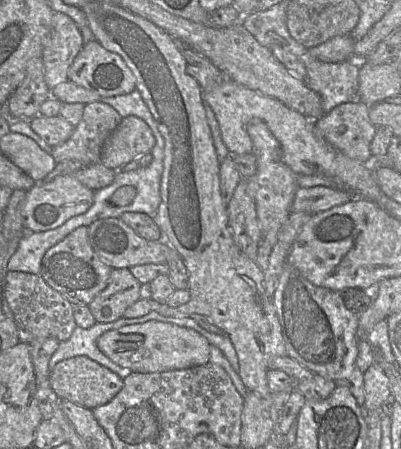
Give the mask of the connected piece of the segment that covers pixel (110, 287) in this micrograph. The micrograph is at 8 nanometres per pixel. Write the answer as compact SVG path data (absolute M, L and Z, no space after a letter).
M128 268L112 269L107 286L88 305L96 322L122 318L126 309L141 299L141 285Z

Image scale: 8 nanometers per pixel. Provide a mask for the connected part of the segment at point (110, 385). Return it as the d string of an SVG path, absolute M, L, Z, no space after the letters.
M75 356L54 366L49 375L49 384L61 400L94 409L110 402L120 392L123 379L86 356Z

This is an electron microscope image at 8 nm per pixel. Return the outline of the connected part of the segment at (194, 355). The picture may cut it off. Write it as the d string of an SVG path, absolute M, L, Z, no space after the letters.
M160 321L107 331L98 338L97 346L114 363L137 373L181 370L210 362L211 345L205 337L193 329Z

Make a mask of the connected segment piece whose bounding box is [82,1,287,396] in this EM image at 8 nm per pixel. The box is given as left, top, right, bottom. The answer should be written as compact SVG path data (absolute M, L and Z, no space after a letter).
M92 1L85 4L82 7L85 13L89 27L94 34L95 40L97 40L104 48L109 51L119 54L123 60L126 62L128 67L132 70L134 76L136 77L136 89L141 93L145 103L148 105L154 119L157 122L158 129L165 141L165 156L164 156L164 166L163 173L161 177L160 194L161 203L159 208L154 215L154 222L159 227L163 235L163 240L165 240L183 259L183 262L189 273L189 292L190 300L179 307L157 307L161 313L165 316L170 317L190 317L194 314L203 315L207 317L214 325L219 327L225 335L227 335L233 346L235 347L238 359L239 359L239 376L244 383L248 391L255 392L261 396L268 396L271 392L268 387L268 364L270 361L276 357L281 357L287 355L286 345L284 337L282 334L282 328L276 313L276 309L273 303L273 298L267 296L264 287L264 275L260 267L257 265L255 260L247 257L234 243L232 233L229 226L228 219L228 206L223 201L221 196L220 188L220 165L217 153L215 150L215 145L211 135L211 131L206 119L206 111L203 104L203 90L198 83L198 81L187 72L187 62L182 54L182 45L169 35L166 31L149 21L148 19L139 16L128 9L115 4L110 1Z

